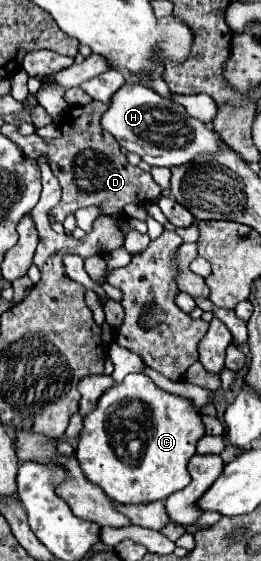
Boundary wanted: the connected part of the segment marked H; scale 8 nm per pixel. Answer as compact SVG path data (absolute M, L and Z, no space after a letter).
M126 83L112 97L112 103L102 117L102 127L116 135L126 151L134 151L146 163L162 167L188 165L198 155L218 153L222 145L228 147L208 123L190 117L182 105L160 97L154 89L140 83Z

